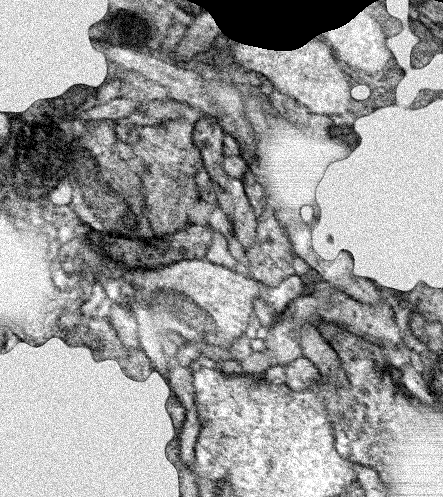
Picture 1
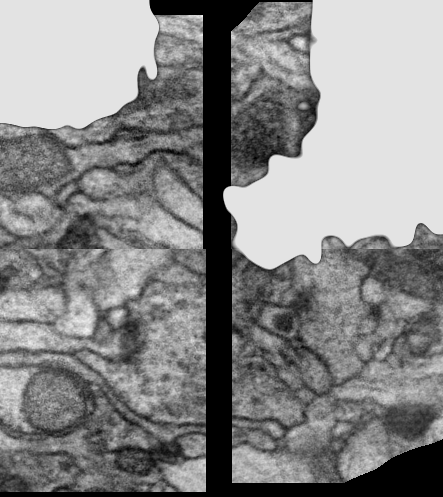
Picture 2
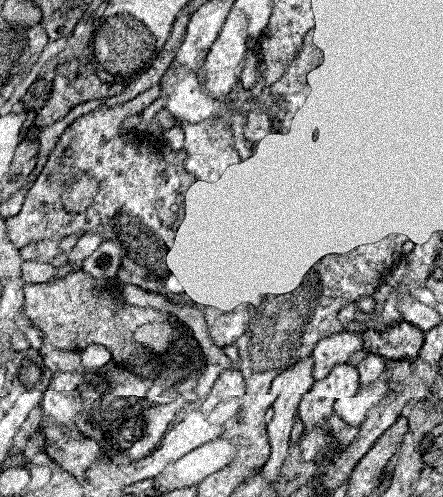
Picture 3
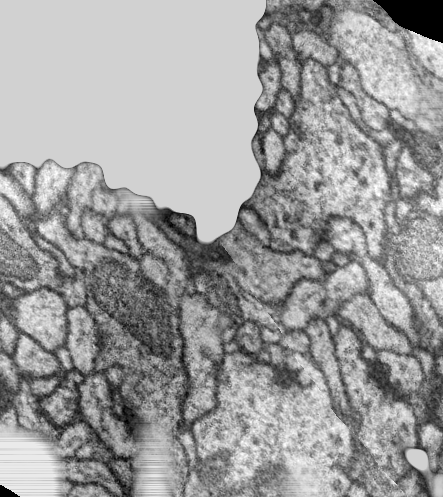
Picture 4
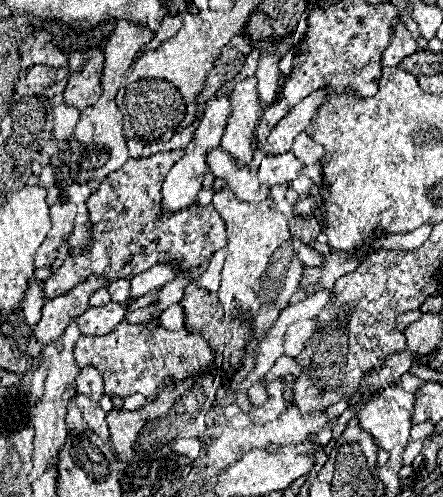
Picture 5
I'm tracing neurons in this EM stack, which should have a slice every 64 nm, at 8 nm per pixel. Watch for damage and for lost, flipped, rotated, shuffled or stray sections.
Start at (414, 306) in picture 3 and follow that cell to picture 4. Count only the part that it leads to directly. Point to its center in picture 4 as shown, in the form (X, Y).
(71, 437)

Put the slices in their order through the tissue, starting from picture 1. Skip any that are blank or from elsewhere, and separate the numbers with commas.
1, 5, 4, 2, 3

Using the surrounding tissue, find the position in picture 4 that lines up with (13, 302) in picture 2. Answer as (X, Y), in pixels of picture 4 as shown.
(380, 343)

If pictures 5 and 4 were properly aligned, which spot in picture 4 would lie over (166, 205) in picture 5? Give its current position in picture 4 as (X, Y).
(334, 212)

